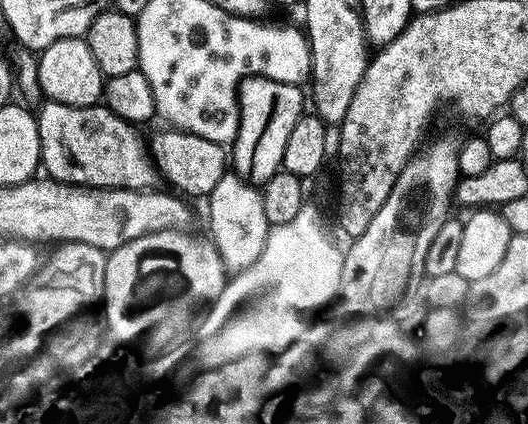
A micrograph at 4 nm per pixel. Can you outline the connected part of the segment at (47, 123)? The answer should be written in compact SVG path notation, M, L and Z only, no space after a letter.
M44 100L37 109L39 159L50 180L92 189L151 189L157 170L145 150L145 141L106 104L69 107Z

